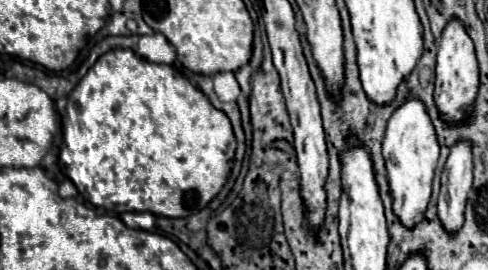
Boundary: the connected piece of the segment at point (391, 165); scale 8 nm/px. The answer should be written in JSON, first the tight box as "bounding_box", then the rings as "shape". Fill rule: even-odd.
{"bounding_box":[382,97,440,227],"shape":[[[408,97],[392,113],[392,117],[388,119],[384,141],[382,141],[382,153],[384,153],[384,161],[388,169],[390,193],[394,197],[394,213],[400,217],[400,221],[406,227],[410,227],[422,219],[422,213],[428,205],[432,177],[434,177],[438,155],[440,155],[436,129],[430,121],[430,115],[426,113],[426,105],[420,99]]]}

